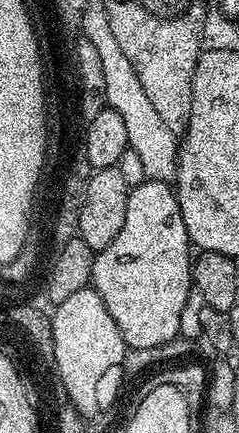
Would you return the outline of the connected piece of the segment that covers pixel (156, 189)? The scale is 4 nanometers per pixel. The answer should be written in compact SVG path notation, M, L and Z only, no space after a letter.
M167 180L144 181L131 189L122 230L110 246L95 253L91 287L96 289L128 348L153 348L180 336L182 306L194 291L194 248L182 222L175 187Z

